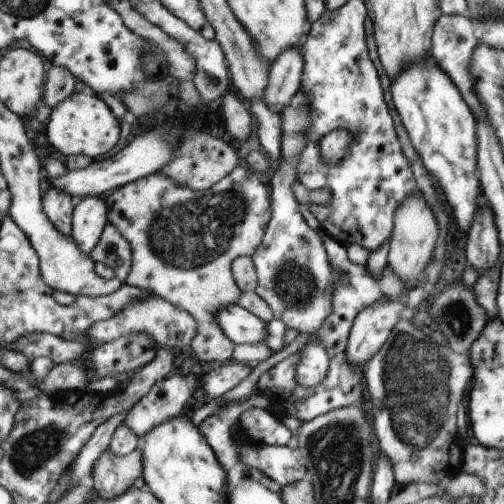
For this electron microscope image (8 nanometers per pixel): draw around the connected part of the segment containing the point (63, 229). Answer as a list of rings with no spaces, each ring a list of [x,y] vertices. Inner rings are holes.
[[[51,185],[45,192],[43,205],[51,223],[63,235],[72,237],[74,211],[76,208],[75,199]]]

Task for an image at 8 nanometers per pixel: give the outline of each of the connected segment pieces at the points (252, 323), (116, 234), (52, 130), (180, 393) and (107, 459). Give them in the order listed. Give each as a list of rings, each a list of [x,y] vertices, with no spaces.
[[[241,306],[223,307],[215,321],[236,345],[264,343],[268,336],[267,323]]]
[[[109,224],[92,253],[95,263],[102,263],[113,268],[116,277],[125,284],[132,272],[132,247],[120,231]]]
[[[86,89],[81,93],[74,93],[52,109],[47,135],[50,144],[65,157],[84,155],[97,160],[117,147],[121,132],[122,124],[119,124],[108,104],[99,95]]]
[[[199,375],[178,376],[159,381],[154,390],[149,392],[133,409],[128,412],[125,425],[139,438],[151,430],[173,421],[181,416],[187,400],[193,390],[199,388]]]
[[[142,441],[138,448],[129,455],[116,456],[107,450],[94,469],[94,482],[97,496],[101,499],[115,499],[128,492],[139,476],[143,476]]]

